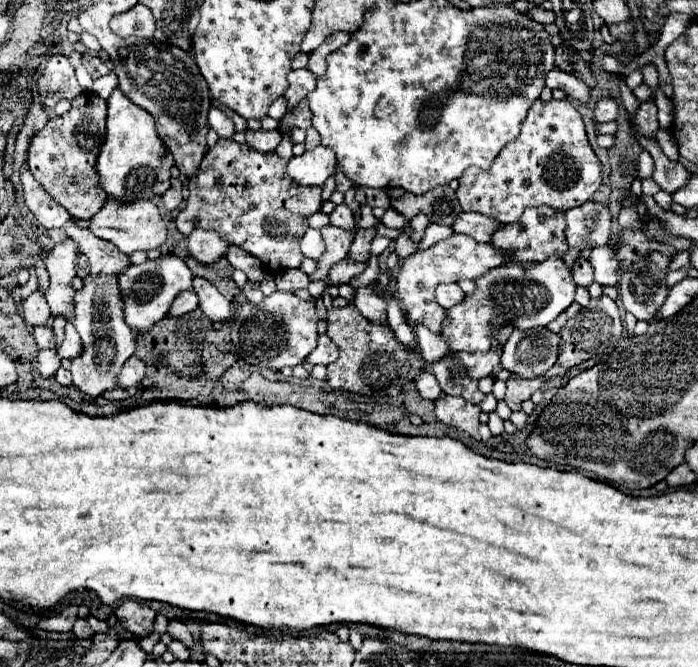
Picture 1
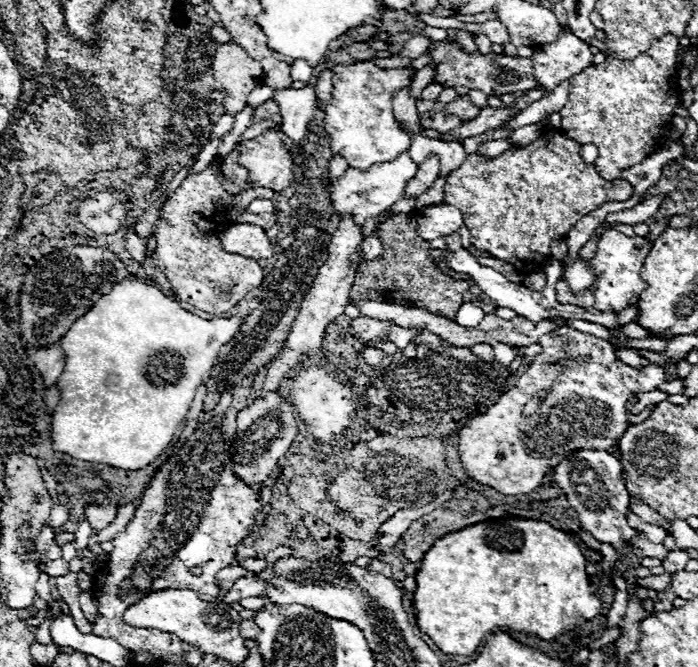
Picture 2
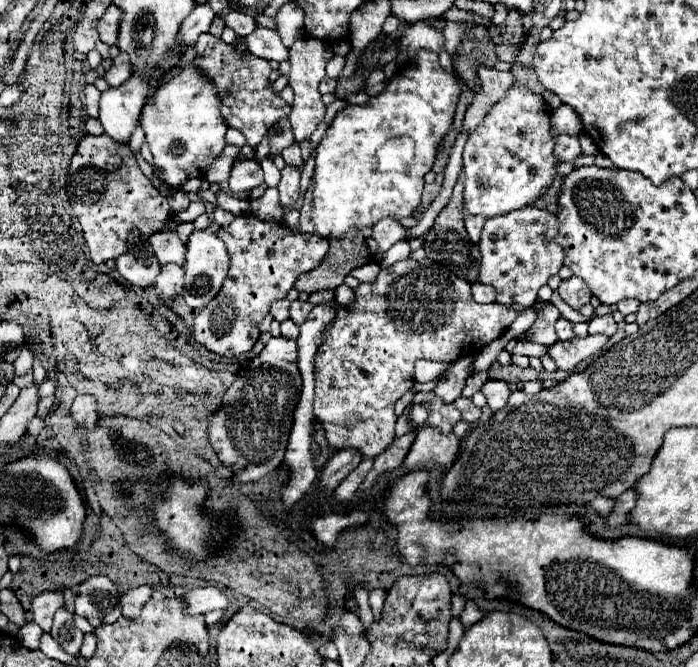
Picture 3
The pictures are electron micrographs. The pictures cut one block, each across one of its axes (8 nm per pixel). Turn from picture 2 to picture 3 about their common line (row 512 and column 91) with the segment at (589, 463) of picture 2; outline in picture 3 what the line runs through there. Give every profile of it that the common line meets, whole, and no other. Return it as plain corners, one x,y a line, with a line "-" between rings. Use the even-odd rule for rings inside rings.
92,576
72,588
76,600
76,614
84,616
92,628
116,622
120,612
120,594
116,584
106,576

